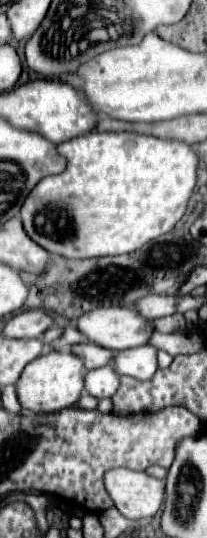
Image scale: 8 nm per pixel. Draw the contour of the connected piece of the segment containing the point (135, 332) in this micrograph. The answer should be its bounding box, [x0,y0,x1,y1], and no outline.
[77,307,153,349]

